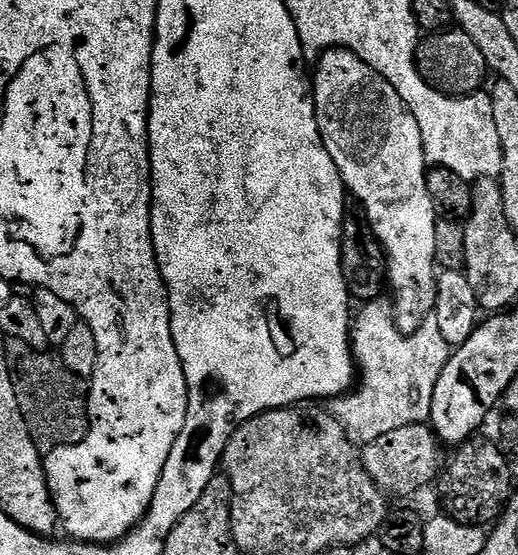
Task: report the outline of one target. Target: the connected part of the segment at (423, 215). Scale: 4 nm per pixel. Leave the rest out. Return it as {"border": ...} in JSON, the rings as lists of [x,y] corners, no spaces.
{"border":[[[331,47],[322,52],[320,58],[315,60],[311,81],[322,145],[326,153],[330,153],[330,161],[338,165],[338,173],[344,178],[344,186],[351,198],[353,195],[361,203],[359,206],[372,227],[372,234],[384,249],[386,283],[394,300],[396,324],[403,335],[412,335],[435,312],[438,278],[434,253],[434,229],[438,216],[426,189],[430,164],[424,158],[422,129],[418,129],[414,113],[408,111],[394,85],[390,85],[390,81],[386,81],[373,67],[366,65],[362,57],[344,47]]]}

